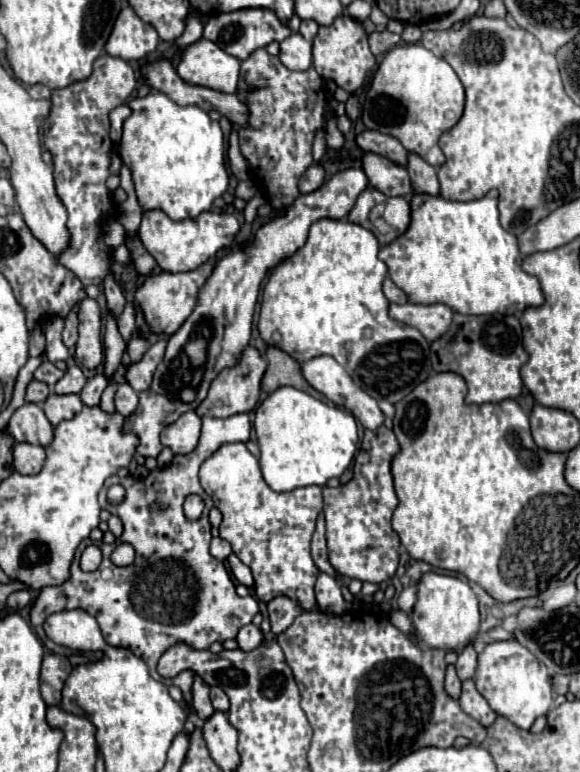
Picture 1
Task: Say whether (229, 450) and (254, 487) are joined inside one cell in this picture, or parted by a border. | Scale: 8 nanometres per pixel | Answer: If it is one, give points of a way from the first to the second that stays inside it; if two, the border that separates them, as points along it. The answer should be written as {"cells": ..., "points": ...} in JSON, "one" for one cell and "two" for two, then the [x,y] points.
{"cells":"one","points":[[230,464],[238,489]]}

